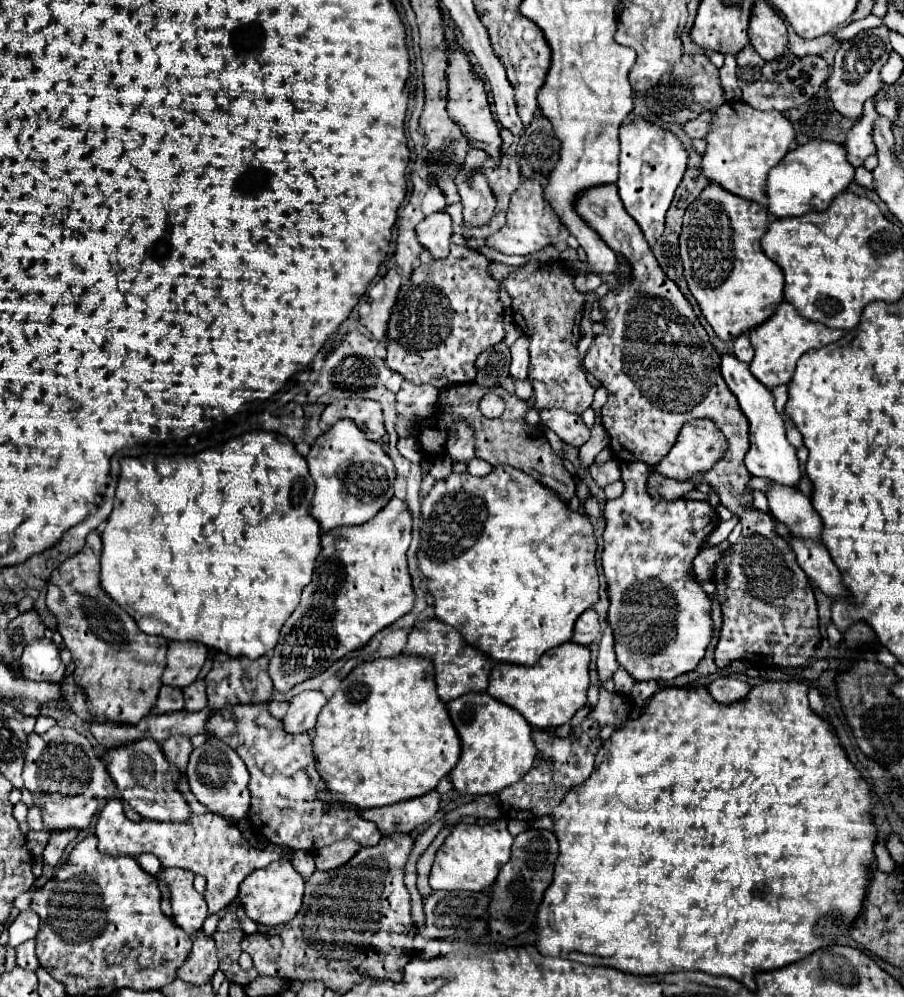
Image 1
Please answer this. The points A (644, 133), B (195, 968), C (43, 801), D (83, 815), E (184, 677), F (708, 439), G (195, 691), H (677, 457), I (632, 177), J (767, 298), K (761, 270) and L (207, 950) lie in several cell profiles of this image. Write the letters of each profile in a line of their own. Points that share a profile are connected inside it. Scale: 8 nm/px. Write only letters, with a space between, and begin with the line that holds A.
A I
B L
C D
E
F H
G
J K

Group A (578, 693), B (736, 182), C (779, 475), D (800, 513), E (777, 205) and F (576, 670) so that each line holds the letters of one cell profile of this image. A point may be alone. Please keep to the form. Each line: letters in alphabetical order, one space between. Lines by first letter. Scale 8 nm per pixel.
A F
B
C
D
E

